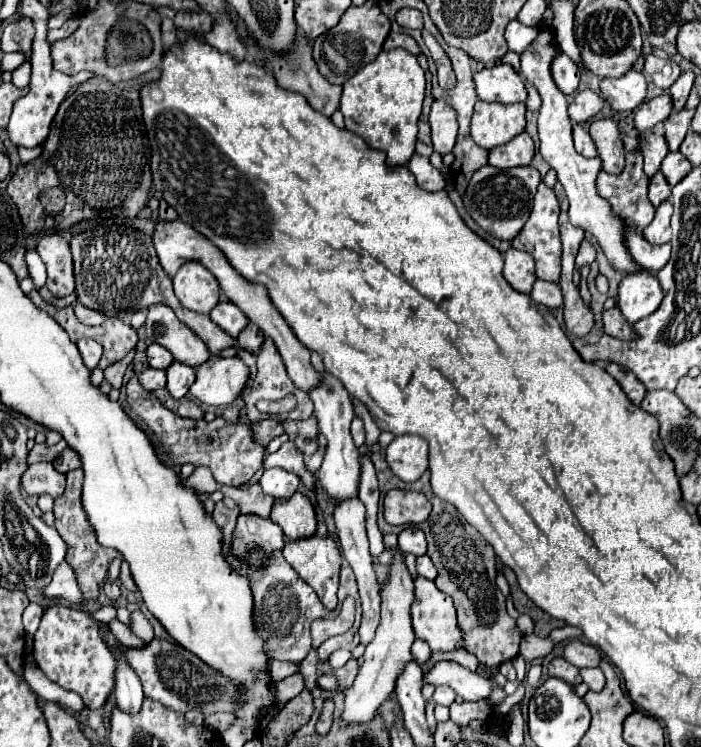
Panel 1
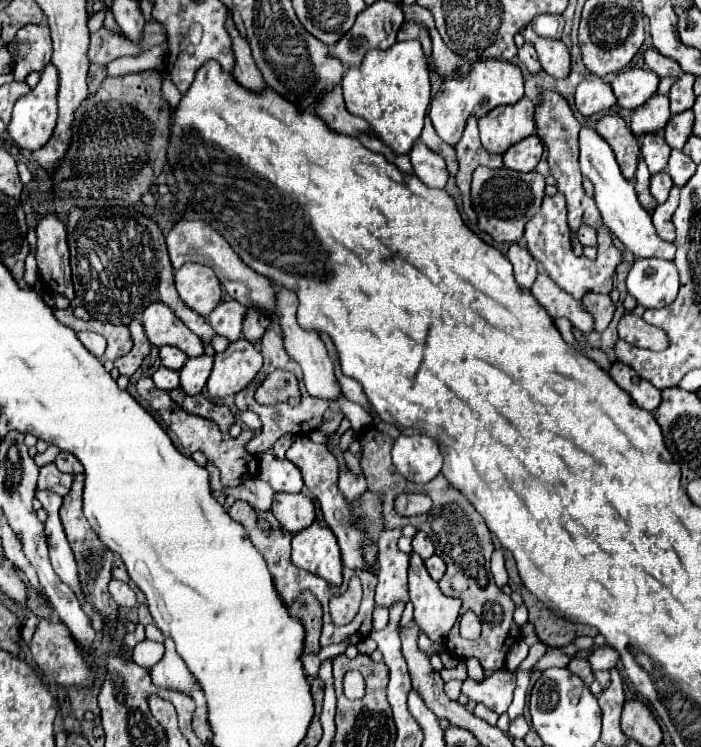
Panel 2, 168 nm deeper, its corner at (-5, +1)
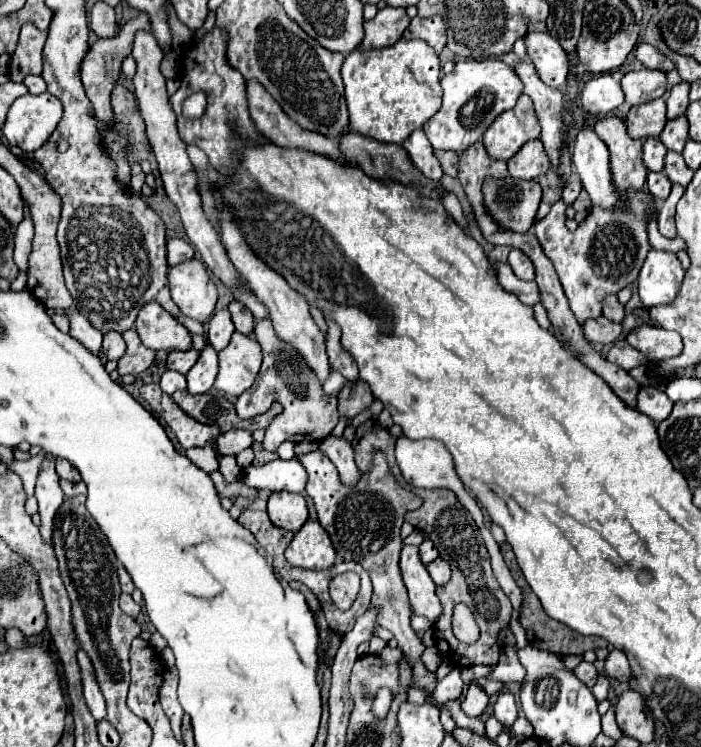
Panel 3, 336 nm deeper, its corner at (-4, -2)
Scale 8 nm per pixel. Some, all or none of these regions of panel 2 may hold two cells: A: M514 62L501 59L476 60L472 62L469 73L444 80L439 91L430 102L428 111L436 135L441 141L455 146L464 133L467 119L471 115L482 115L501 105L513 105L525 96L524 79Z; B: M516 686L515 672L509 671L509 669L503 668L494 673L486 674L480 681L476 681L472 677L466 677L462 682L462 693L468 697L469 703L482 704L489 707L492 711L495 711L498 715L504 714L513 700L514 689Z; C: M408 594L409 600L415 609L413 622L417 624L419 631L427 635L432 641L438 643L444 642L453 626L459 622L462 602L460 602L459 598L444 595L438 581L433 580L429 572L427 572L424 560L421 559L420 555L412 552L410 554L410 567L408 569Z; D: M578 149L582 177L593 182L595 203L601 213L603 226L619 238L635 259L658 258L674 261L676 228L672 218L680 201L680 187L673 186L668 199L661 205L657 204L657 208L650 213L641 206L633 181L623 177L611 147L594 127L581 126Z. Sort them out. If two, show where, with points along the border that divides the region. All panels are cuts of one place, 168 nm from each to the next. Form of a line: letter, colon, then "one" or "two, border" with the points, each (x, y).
A: one
B: one
C: one
D: two, border (651, 213), (651, 222), (656, 234), (664, 240), (673, 242)

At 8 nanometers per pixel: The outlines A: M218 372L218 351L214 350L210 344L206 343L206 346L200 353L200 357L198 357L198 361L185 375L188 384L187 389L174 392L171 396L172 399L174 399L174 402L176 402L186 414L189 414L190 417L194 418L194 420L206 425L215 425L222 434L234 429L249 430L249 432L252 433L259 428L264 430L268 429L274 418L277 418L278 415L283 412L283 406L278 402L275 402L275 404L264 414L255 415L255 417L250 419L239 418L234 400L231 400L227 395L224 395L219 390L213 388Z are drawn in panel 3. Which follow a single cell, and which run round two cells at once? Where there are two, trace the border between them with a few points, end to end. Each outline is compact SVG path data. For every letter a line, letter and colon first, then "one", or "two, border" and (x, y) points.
A: two, border (212, 388), (201, 394), (191, 393), (186, 389)

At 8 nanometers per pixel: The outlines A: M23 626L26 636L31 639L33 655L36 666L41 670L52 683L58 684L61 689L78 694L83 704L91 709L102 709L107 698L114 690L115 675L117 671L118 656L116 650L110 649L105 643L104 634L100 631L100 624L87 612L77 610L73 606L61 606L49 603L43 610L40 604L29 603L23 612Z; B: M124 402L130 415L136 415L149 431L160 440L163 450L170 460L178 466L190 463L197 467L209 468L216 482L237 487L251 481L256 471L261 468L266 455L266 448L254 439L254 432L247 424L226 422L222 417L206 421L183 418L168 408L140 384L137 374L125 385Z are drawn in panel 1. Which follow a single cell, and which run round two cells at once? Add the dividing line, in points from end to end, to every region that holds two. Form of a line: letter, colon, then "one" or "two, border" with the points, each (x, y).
A: two, border (43, 610), (38, 625), (31, 639)
B: one

